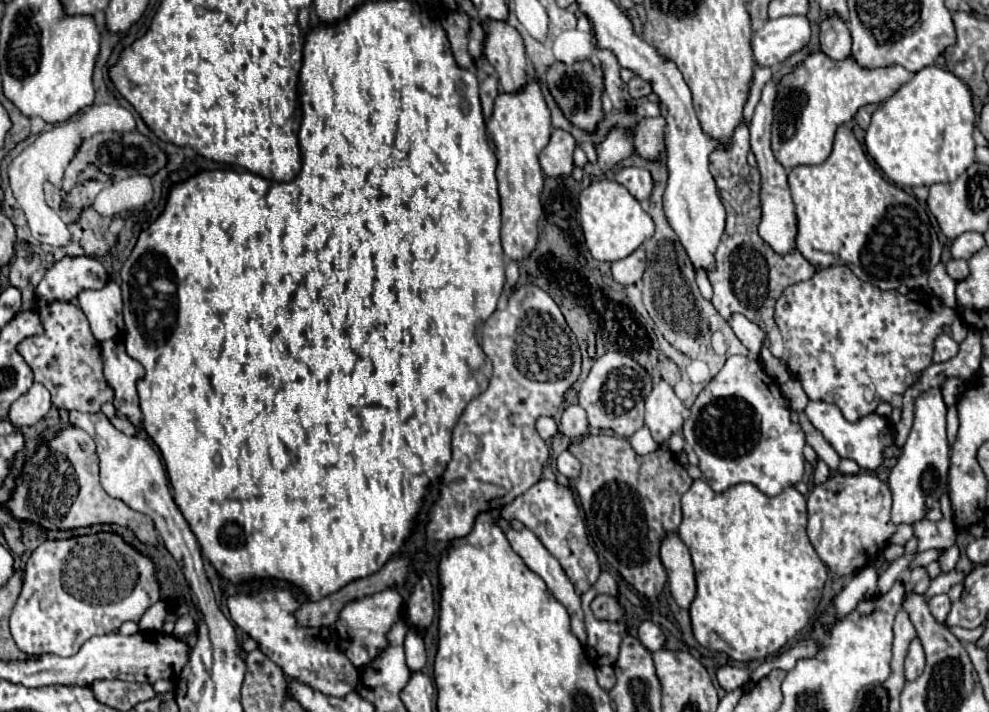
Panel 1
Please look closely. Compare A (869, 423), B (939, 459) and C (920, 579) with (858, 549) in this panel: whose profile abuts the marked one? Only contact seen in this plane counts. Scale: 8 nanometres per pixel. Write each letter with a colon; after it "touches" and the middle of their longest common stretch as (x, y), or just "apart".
A: touches (867, 471)
B: touches (891, 507)
C: apart

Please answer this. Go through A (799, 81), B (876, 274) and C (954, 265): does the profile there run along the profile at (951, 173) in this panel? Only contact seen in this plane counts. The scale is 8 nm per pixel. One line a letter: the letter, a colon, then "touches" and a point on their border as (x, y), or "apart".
A: touches (897, 88)
B: touches (879, 168)
C: apart

